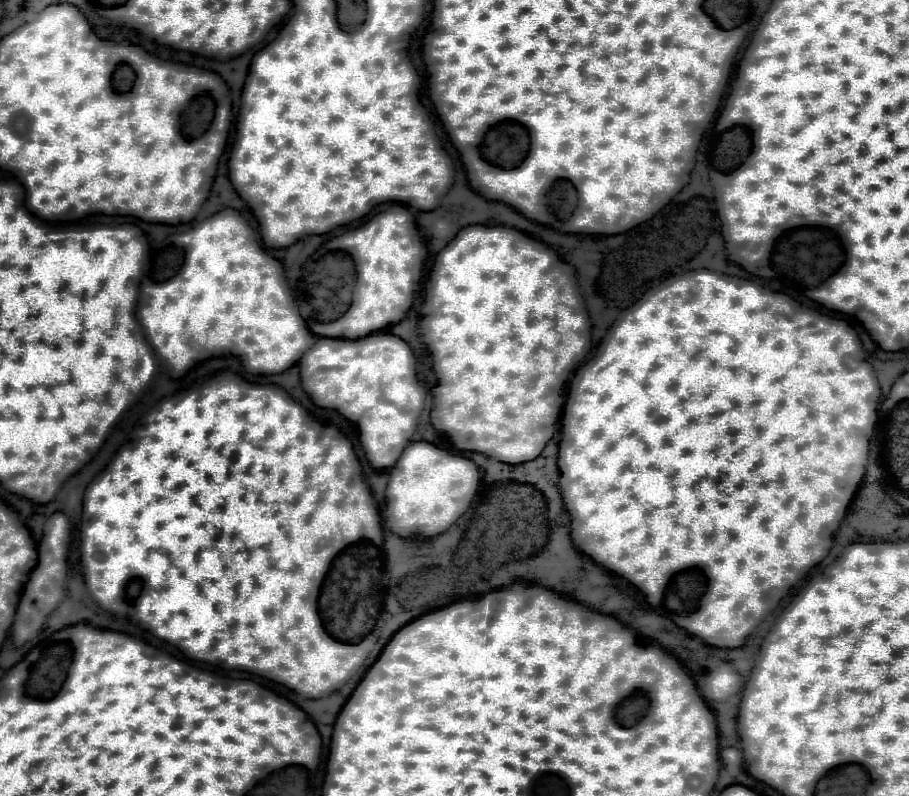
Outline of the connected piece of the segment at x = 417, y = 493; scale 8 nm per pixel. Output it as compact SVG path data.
M412 442L396 462L386 488L388 528L404 538L436 536L468 510L478 486L480 472L470 458L432 442Z

